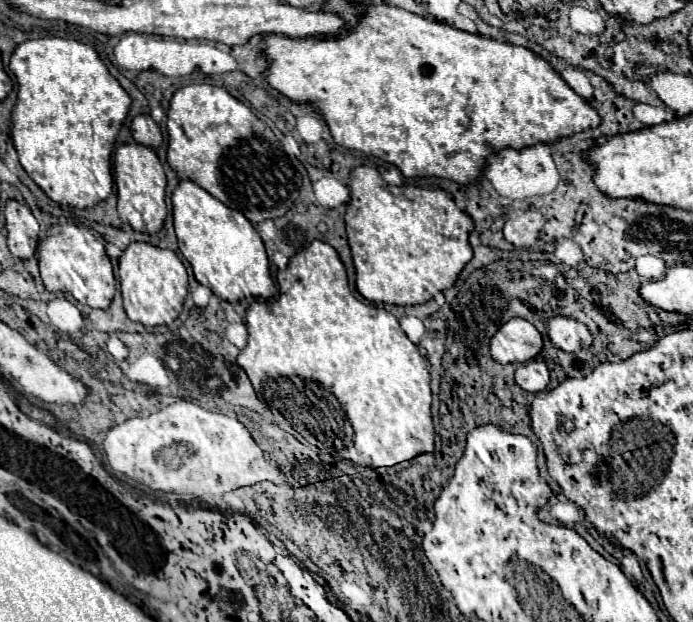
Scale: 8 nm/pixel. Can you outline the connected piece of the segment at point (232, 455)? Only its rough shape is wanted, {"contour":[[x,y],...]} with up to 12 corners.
{"contour":[[178,400],[106,434],[114,472],[224,494],[286,474],[238,418]]}

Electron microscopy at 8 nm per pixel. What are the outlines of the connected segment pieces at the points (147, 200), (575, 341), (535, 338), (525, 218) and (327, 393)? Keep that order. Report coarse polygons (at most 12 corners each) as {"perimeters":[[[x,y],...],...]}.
{"perimeters":[[[144,144],[114,152],[118,214],[156,234],[166,218],[166,176]],[[554,316],[546,322],[556,350],[578,352],[592,344],[588,328],[572,318]],[[512,318],[490,340],[498,364],[528,362],[542,350],[540,332]],[[538,210],[506,220],[504,238],[530,248],[544,226]],[[314,240],[236,364],[310,444],[434,450],[426,358]]]}

